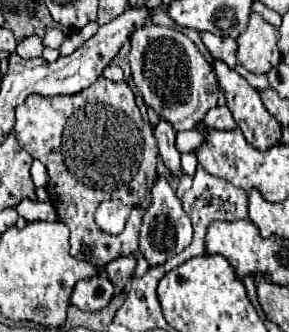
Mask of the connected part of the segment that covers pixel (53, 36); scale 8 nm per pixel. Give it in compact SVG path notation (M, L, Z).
M53 28L53 30L47 30L47 34L45 34L45 38L43 38L43 44L45 46L51 46L51 48L59 48L63 42L65 42L65 34L61 32L61 30L57 30L57 28Z

